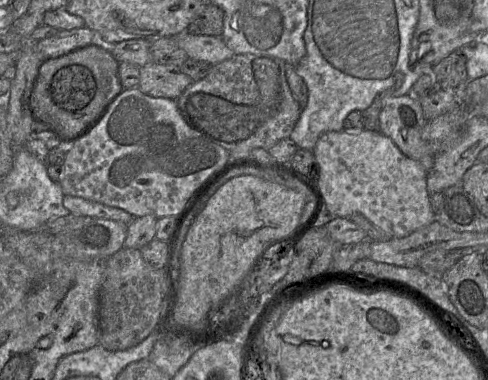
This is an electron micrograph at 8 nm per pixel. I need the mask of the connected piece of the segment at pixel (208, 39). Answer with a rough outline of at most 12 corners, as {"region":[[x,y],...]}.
{"region":[[184,32],[177,42],[190,59],[211,65],[235,54],[221,36]]}

